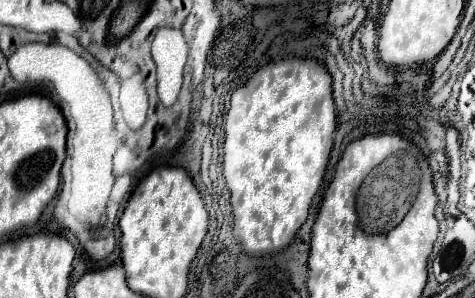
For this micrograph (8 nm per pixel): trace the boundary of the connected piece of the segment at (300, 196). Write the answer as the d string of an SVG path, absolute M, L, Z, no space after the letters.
M284 57L258 69L252 79L232 93L224 123L224 177L232 193L234 237L250 255L288 247L308 217L312 197L322 185L336 131L332 77L318 59Z

